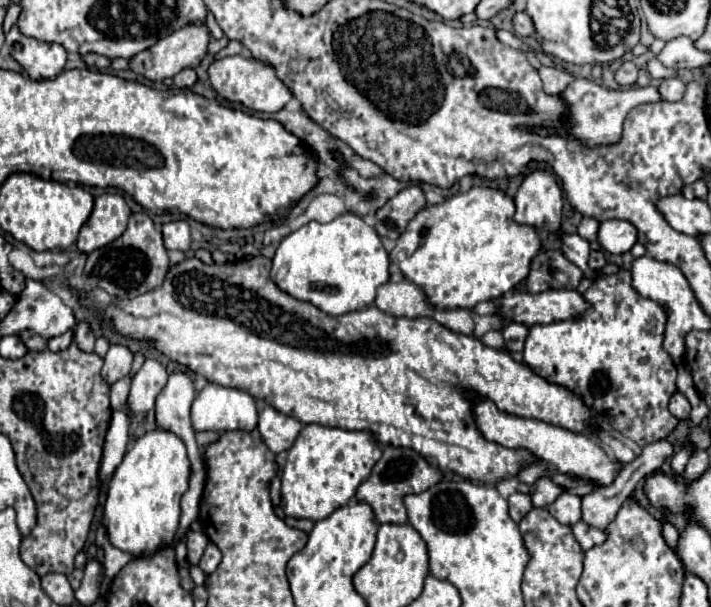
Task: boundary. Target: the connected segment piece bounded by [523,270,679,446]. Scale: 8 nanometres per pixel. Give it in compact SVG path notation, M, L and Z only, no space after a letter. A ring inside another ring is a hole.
M619 270L611 276L599 276L595 284L585 292L585 298L591 306L583 316L553 324L535 324L529 328L523 348L523 362L545 380L577 392L585 404L597 412L607 412L605 422L619 430L623 436L635 440L639 446L663 440L679 424L679 420L667 408L669 398L677 392L677 370L661 346L667 320L665 308L649 298L643 298L631 286L631 276L627 270Z

